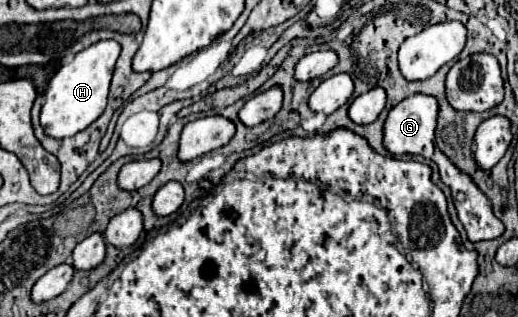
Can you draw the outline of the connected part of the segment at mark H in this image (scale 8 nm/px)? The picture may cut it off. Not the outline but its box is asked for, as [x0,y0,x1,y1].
[41,40,121,138]

